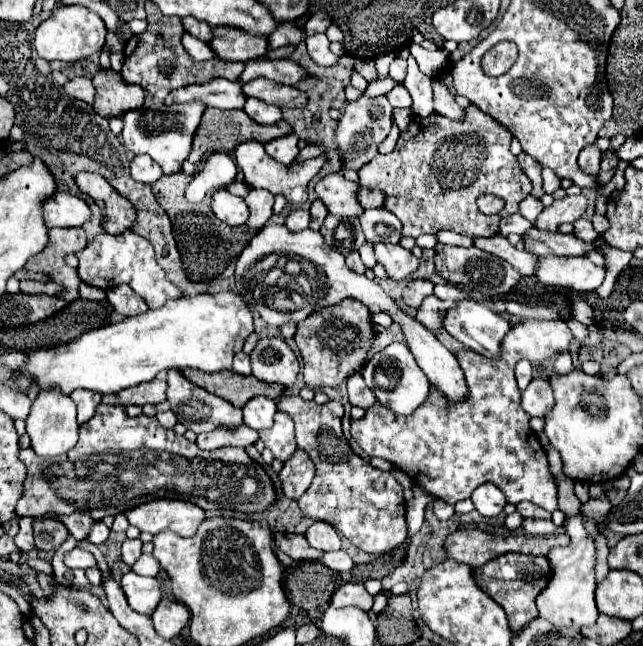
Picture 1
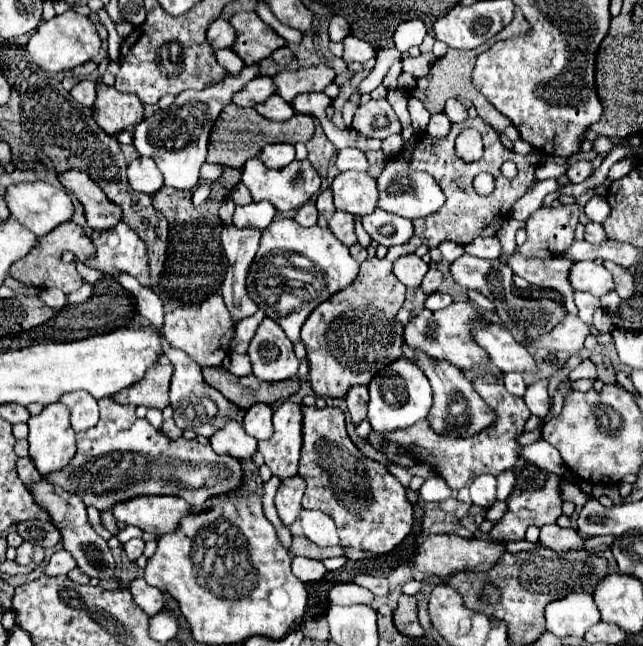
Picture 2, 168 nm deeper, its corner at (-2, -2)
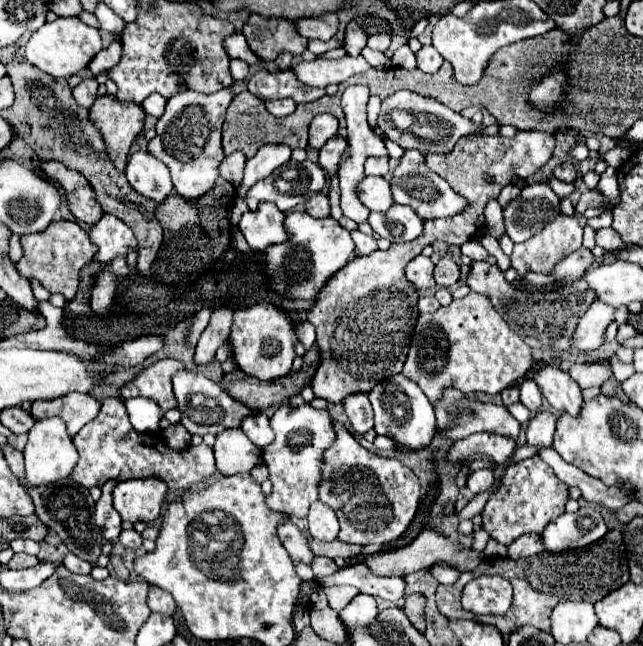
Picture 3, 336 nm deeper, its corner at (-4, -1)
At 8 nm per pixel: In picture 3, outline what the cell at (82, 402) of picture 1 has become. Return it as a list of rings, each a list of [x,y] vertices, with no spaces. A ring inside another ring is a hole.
[[[68,393],[64,397],[50,399],[50,401],[34,401],[30,415],[36,421],[56,415],[66,423],[68,435],[74,437],[90,419],[94,419],[98,407],[100,403],[86,393]]]

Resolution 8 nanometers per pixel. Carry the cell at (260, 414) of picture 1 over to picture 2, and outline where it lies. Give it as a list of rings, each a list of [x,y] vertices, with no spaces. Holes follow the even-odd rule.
[[[254,404],[250,410],[246,410],[242,424],[250,436],[256,440],[266,440],[272,436],[272,408],[268,404]]]

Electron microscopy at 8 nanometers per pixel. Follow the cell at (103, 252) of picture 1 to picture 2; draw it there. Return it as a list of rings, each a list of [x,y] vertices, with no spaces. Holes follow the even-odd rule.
[[[120,222],[108,232],[98,232],[92,242],[96,246],[96,256],[84,262],[88,268],[100,270],[108,276],[130,274],[142,286],[152,288],[146,244],[130,226]]]

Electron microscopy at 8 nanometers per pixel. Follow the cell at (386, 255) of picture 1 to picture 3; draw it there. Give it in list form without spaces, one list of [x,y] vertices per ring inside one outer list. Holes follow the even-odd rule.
[[[418,255],[414,261],[408,263],[406,277],[410,283],[414,283],[416,289],[430,289],[430,287],[436,287],[432,271],[434,271],[434,263],[430,261],[430,257]]]

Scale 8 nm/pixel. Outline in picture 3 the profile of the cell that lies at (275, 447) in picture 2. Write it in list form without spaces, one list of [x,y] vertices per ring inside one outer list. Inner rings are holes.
[[[288,403],[280,405],[270,417],[270,427],[276,439],[262,449],[262,459],[270,469],[272,495],[266,497],[266,503],[274,511],[284,511],[290,517],[306,517],[312,501],[318,499],[318,485],[322,479],[322,459],[324,451],[330,449],[336,441],[334,421],[328,411],[318,411],[310,405],[290,407]]]

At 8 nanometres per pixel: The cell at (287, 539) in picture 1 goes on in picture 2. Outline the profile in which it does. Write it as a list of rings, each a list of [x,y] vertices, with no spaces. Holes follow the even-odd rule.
[[[294,536],[292,546],[290,546],[290,554],[292,556],[306,556],[306,558],[312,558],[312,560],[326,560],[326,558],[332,558],[332,556],[342,556],[344,550],[342,550],[342,546],[320,548],[316,544],[312,544],[306,536]]]

